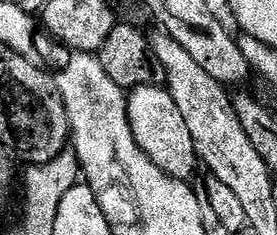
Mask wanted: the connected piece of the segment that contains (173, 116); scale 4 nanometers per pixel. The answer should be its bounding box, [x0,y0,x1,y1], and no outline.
[128,83,199,181]

